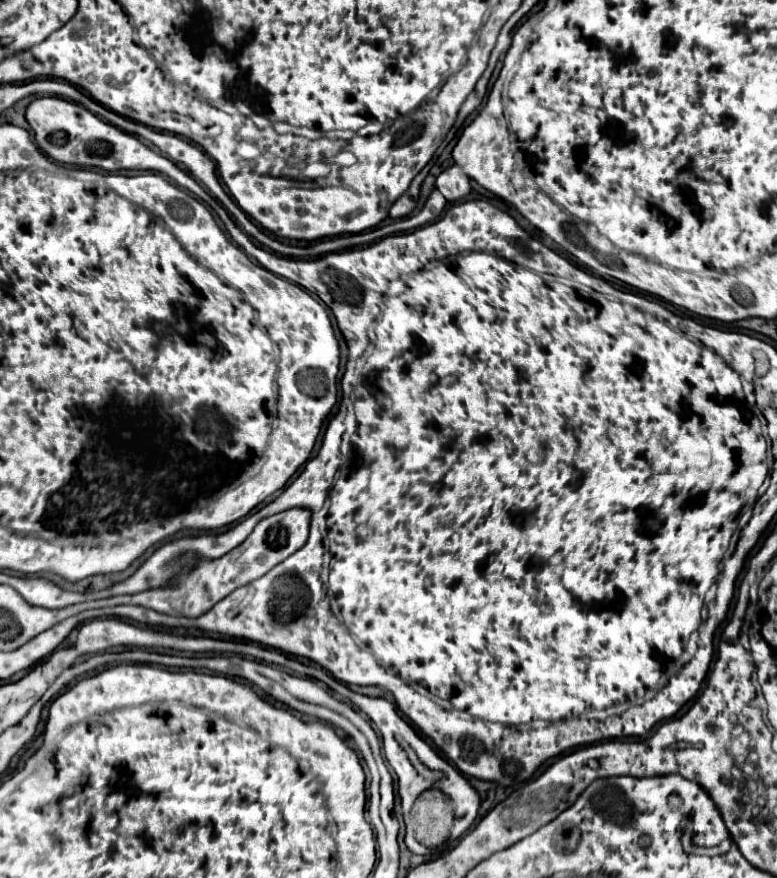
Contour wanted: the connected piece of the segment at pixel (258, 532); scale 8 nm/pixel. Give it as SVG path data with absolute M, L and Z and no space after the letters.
M289 508L289 510L277 512L273 516L267 516L253 528L253 532L249 534L249 538L243 544L239 544L237 548L233 548L231 552L227 552L225 556L221 556L217 560L199 562L187 576L181 578L181 582L175 588L145 590L145 592L139 592L133 596L113 596L113 598L105 598L105 600L93 600L93 602L83 602L83 604L75 604L69 608L61 608L61 610L57 610L57 614L53 612L51 626L59 624L61 620L65 620L73 614L89 610L89 608L115 608L117 604L137 604L137 606L151 608L151 610L171 614L171 616L201 616L207 610L211 610L219 600L223 600L227 594L231 594L235 588L253 582L255 578L259 578L267 570L271 570L273 566L283 562L287 556L297 552L307 542L309 518L311 518L311 512L305 508Z

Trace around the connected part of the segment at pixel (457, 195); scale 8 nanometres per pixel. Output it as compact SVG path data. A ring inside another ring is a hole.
M451 166L447 170L443 170L439 176L437 176L437 182L435 182L437 190L445 196L447 202L455 202L455 200L461 200L463 196L469 194L469 176L459 168L459 166Z

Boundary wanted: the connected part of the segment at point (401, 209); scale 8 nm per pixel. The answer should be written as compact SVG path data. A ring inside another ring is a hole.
M403 194L393 206L391 206L391 218L405 218L411 214L411 210L415 208L415 200L409 194Z

